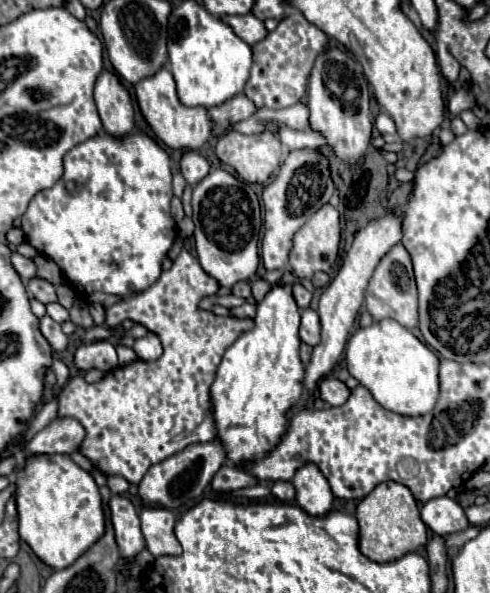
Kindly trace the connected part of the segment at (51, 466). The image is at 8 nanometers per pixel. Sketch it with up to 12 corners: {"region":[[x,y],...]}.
{"region":[[66,454],[16,474],[22,540],[68,568],[106,530],[94,478]]}

